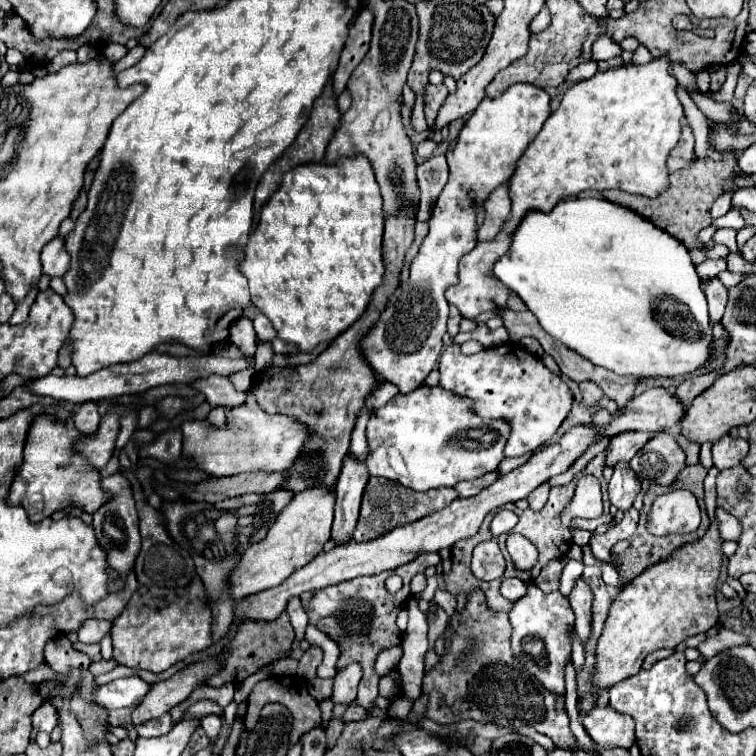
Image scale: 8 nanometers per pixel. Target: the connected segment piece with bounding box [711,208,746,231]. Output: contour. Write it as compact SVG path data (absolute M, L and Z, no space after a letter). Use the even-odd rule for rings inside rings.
M731 208L724 216L713 219L711 226L716 228L734 228L736 231L746 226L745 221L737 208Z

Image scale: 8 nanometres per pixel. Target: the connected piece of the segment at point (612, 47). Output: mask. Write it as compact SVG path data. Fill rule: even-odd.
M600 38L594 44L594 60L610 60L620 54L622 54L622 48L618 44L614 44L610 38Z

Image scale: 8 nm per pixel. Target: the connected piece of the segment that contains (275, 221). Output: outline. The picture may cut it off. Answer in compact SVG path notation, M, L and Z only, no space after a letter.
M356 156L356 158L342 158L334 166L328 164L302 164L296 170L288 172L284 176L282 186L272 194L272 198L264 204L260 222L256 230L250 234L248 248L246 248L246 258L240 264L240 270L246 274L248 284L250 284L250 294L252 294L252 304L274 324L276 334L280 340L286 344L296 344L298 352L312 352L318 344L322 342L332 342L338 334L348 330L362 314L364 308L368 308L368 302L374 294L374 290L380 286L384 278L384 262L382 262L382 230L384 230L384 212L382 212L382 196L378 190L378 184L374 180L374 170L368 162L366 156Z

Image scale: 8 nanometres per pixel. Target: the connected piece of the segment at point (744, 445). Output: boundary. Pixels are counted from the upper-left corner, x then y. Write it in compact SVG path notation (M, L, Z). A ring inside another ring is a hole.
M728 434L720 438L720 442L714 442L712 446L712 458L718 470L738 466L746 454L748 454L748 442L744 438L732 438Z

